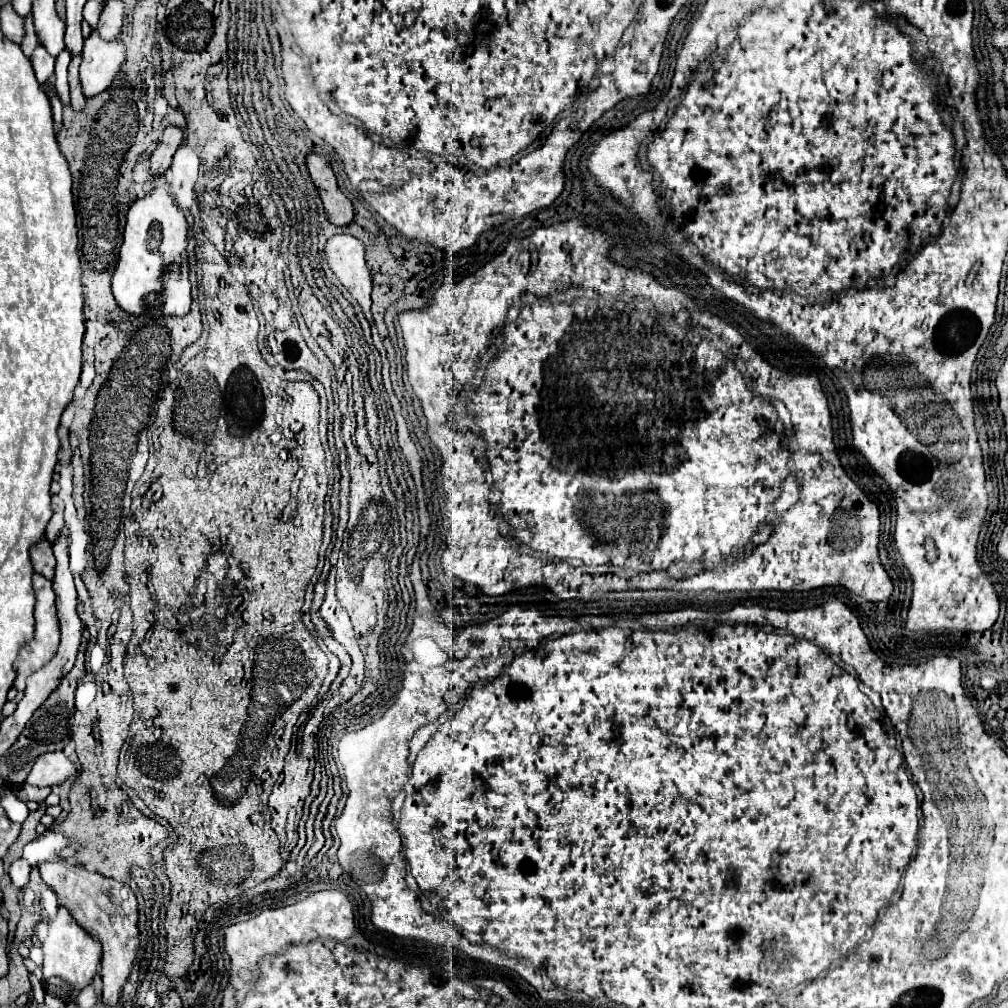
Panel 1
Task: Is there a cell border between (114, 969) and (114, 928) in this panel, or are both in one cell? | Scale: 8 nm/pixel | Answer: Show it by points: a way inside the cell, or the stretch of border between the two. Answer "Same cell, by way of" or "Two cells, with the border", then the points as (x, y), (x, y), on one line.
Same cell, by way of (118, 947)

